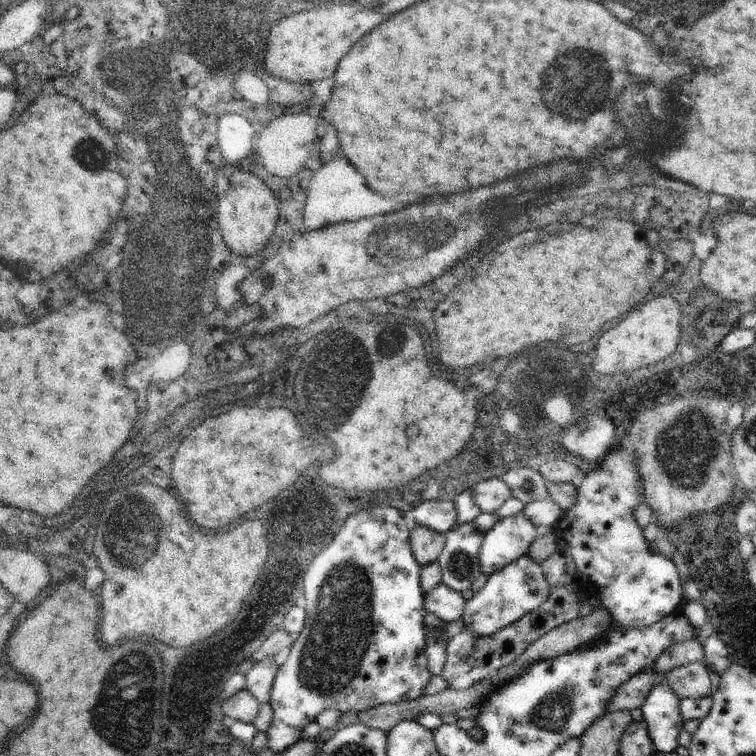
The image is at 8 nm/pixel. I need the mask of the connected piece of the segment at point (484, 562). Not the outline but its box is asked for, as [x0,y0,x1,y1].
[479,514,541,578]

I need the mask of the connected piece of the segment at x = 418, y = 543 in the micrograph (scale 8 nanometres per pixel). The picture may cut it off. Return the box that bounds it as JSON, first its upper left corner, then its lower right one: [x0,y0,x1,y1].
[409,528,445,568]

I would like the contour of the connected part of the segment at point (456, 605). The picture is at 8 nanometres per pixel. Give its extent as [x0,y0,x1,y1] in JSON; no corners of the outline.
[425,582,465,624]

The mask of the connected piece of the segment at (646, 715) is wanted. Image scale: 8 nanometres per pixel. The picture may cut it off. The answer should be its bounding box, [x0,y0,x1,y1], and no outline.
[641,680,683,754]

